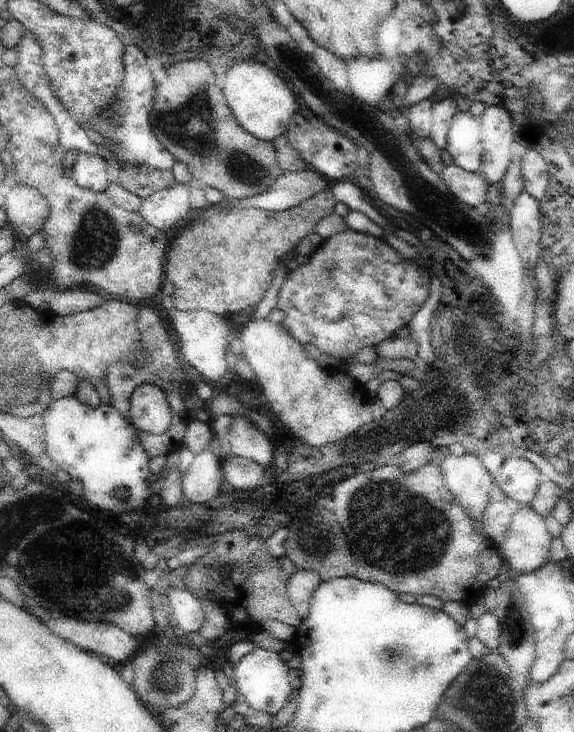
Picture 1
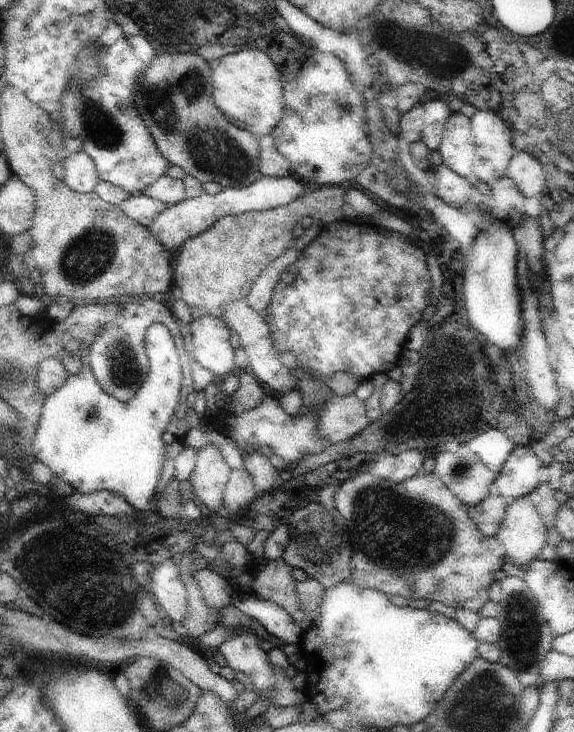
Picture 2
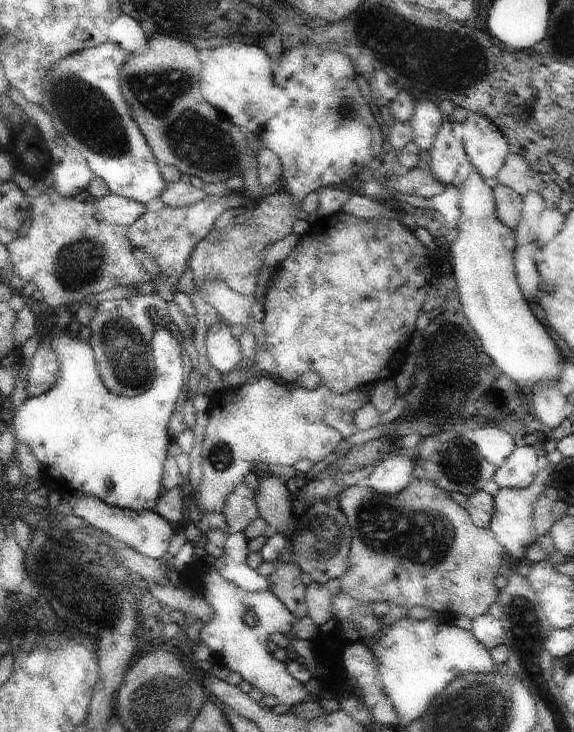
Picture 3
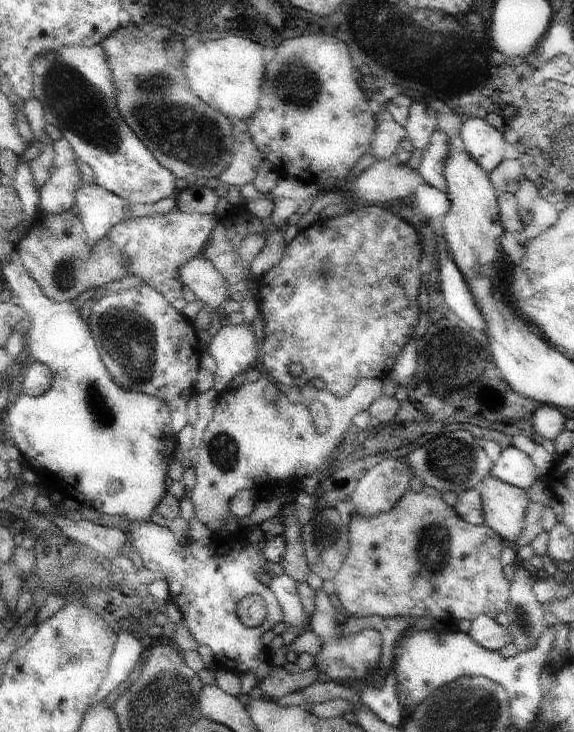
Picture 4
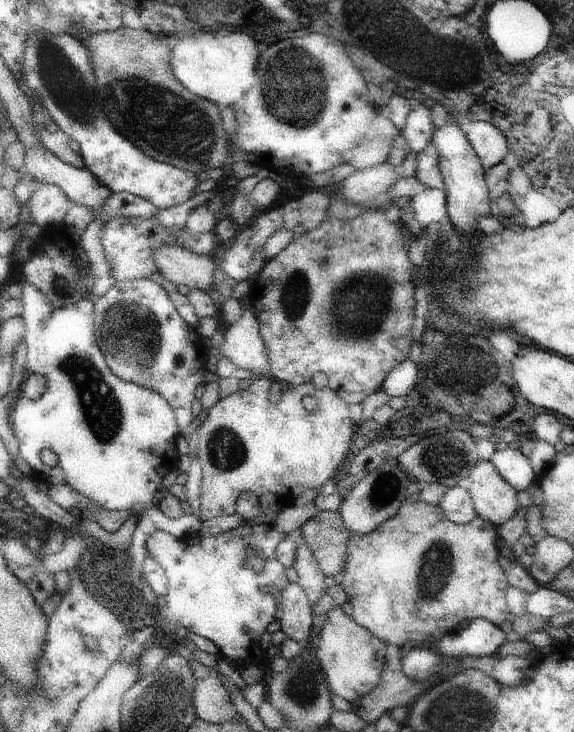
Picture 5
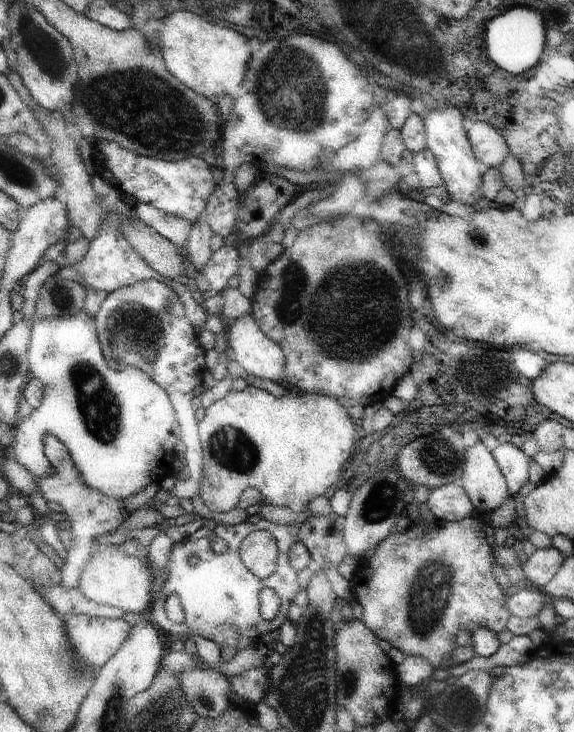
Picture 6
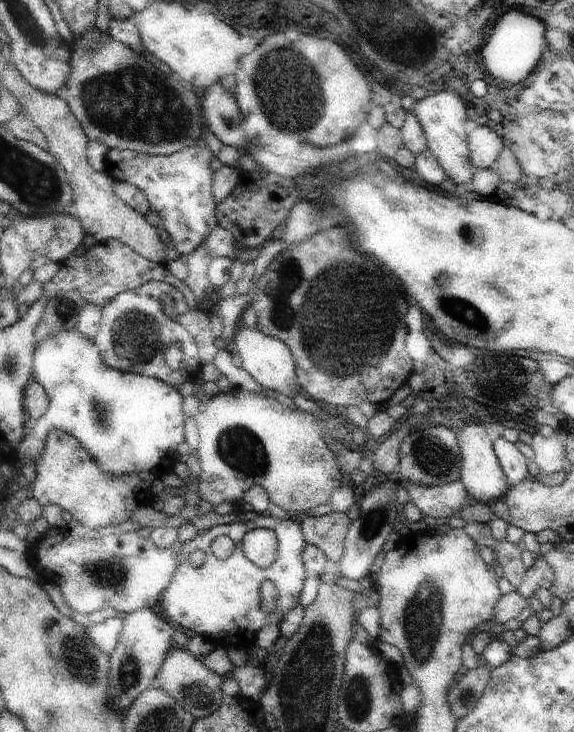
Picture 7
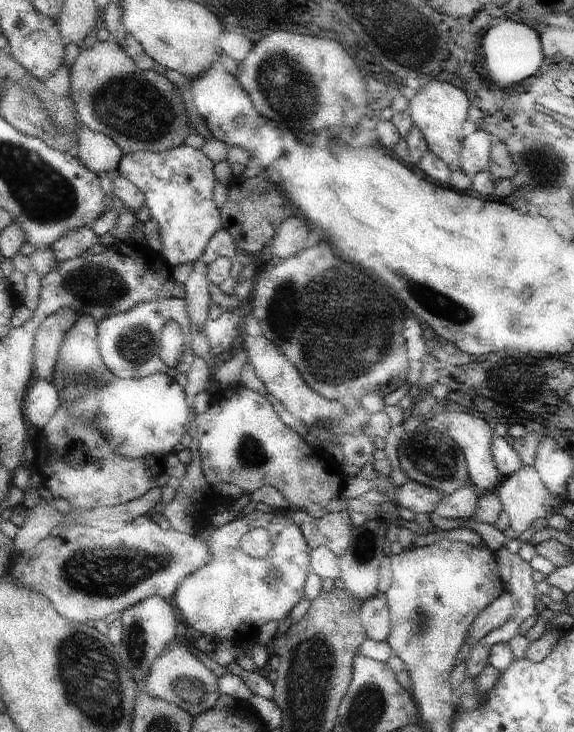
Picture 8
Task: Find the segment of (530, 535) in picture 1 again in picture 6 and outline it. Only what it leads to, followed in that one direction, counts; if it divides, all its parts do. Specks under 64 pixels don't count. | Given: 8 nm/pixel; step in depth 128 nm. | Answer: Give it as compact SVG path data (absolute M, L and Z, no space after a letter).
M478 441L466 448L462 488L469 494L477 514L485 517L511 498L507 480L493 452Z

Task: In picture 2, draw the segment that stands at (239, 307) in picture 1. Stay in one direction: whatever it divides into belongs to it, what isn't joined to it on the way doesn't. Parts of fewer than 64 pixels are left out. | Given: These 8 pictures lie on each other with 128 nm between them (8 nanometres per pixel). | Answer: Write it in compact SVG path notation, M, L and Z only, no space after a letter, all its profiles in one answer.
M316 186L291 204L225 216L205 233L185 242L172 258L171 267L175 285L181 289L181 300L190 308L192 317L195 320L201 316L221 317L229 302L248 298L265 268L292 249L291 231L303 218L321 220L323 226L343 221L342 208L346 202L345 190L341 186Z

